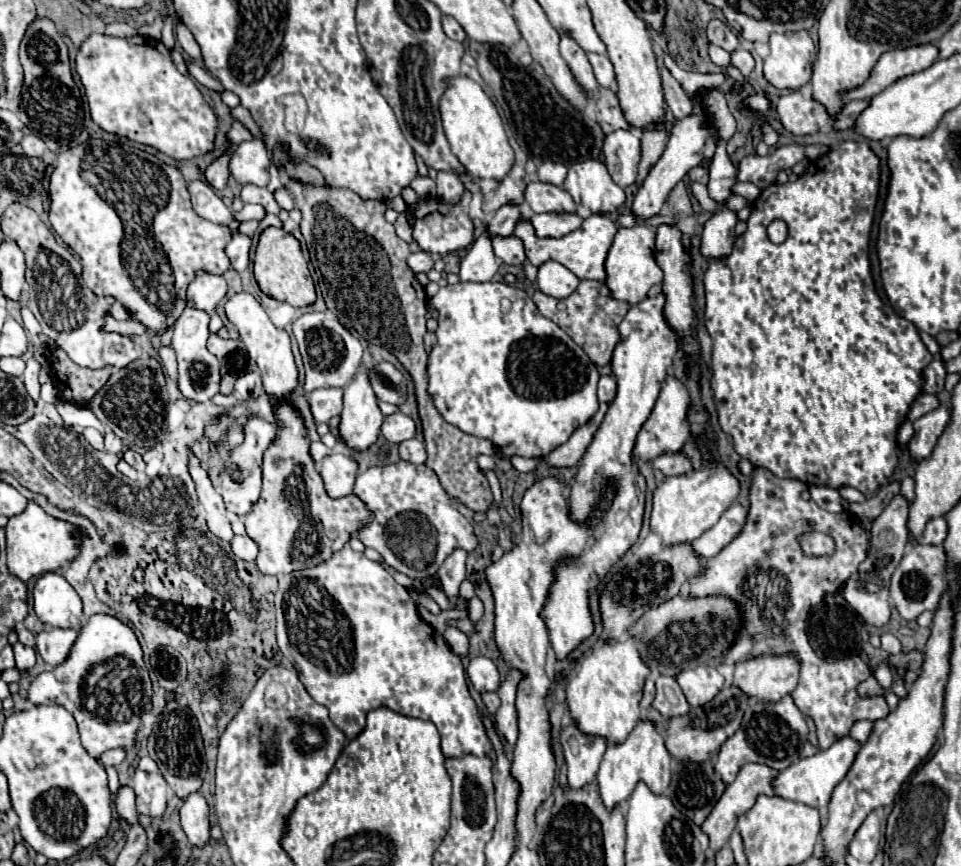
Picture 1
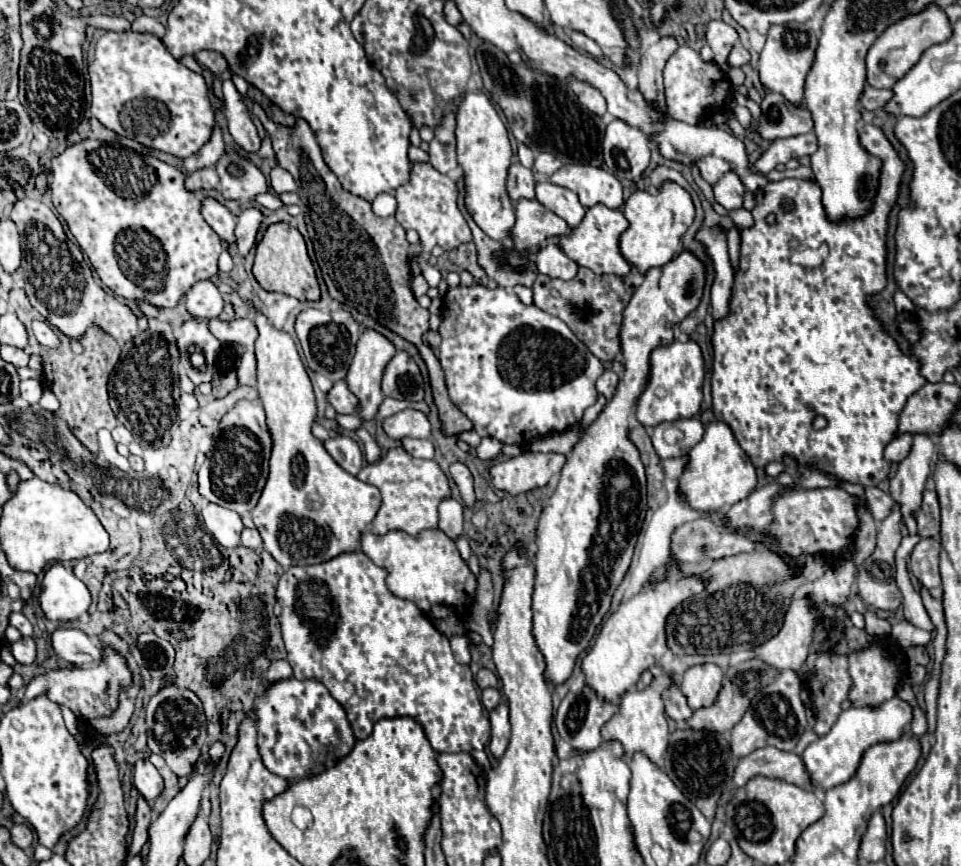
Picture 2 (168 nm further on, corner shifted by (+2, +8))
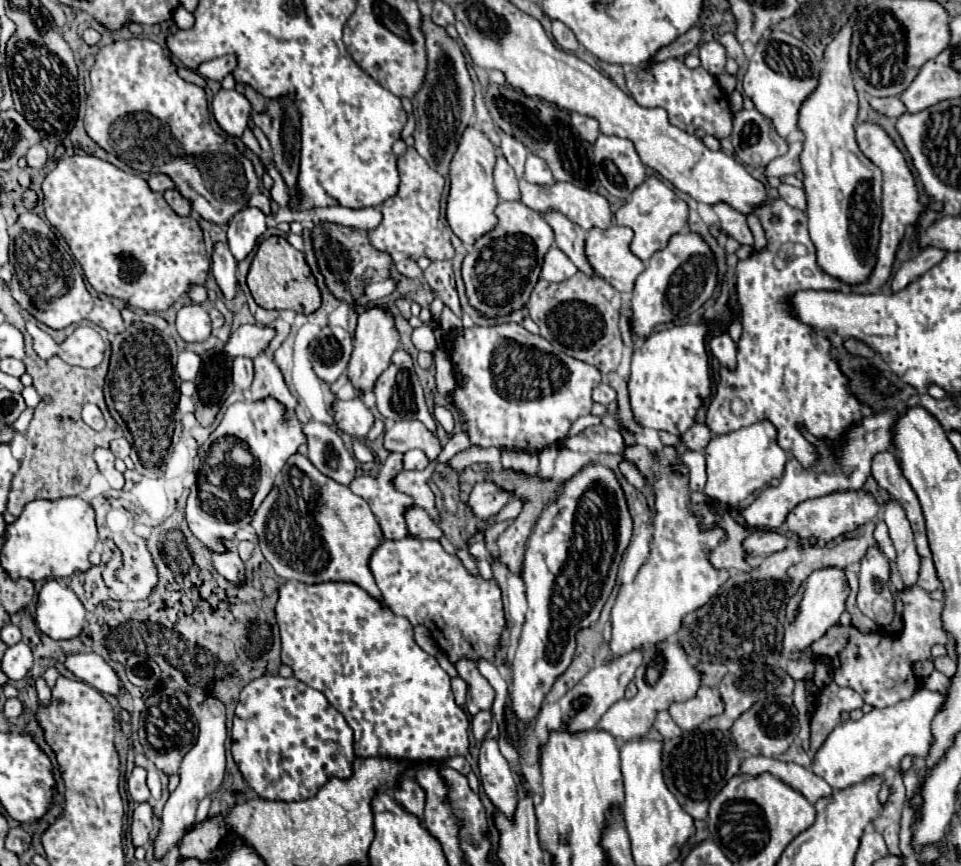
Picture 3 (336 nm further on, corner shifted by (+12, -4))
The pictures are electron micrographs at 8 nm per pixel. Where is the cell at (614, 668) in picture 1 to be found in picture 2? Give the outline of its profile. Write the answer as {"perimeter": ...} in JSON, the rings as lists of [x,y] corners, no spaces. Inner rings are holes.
{"perimeter":[[[665,563],[655,569],[651,577],[643,583],[641,591],[621,603],[615,613],[611,613],[611,617],[601,627],[595,645],[583,657],[581,667],[587,677],[587,685],[595,689],[601,699],[619,703],[623,693],[637,683],[639,675],[655,661],[659,661],[667,651],[665,623],[671,611],[685,599],[701,593],[705,585],[707,581],[701,579],[697,573],[679,569],[673,563]]]}

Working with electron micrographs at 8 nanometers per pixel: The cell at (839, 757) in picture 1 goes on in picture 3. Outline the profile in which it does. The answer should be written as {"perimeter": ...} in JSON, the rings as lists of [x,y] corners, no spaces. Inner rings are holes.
{"perimeter":[[[919,689],[913,697],[897,705],[871,709],[859,721],[847,719],[833,729],[811,761],[811,771],[833,789],[847,789],[871,775],[883,775],[887,767],[899,767],[905,755],[925,757],[931,745],[931,719],[943,703],[941,693]]]}

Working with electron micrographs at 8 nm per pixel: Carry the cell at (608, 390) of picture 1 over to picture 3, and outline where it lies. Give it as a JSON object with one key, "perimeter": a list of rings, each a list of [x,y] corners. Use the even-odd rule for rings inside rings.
{"perimeter":[[[599,383],[595,389],[593,389],[593,401],[601,403],[601,405],[609,405],[611,401],[615,401],[615,391],[609,387],[609,383]]]}

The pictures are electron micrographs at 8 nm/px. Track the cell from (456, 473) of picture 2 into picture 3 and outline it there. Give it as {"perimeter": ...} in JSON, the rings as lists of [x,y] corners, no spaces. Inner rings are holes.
{"perimeter":[[[397,421],[387,427],[383,445],[387,451],[405,453],[409,449],[421,449],[429,461],[435,461],[441,453],[439,439],[419,421]]]}

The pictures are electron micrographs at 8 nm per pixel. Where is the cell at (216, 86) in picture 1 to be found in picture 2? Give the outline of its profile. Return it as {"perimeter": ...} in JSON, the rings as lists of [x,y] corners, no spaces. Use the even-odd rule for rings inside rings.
{"perimeter":[[[223,81],[223,101],[225,101],[225,117],[229,125],[229,133],[245,151],[257,151],[261,147],[261,139],[251,121],[247,105],[243,103],[241,93],[235,89],[233,81]]]}

